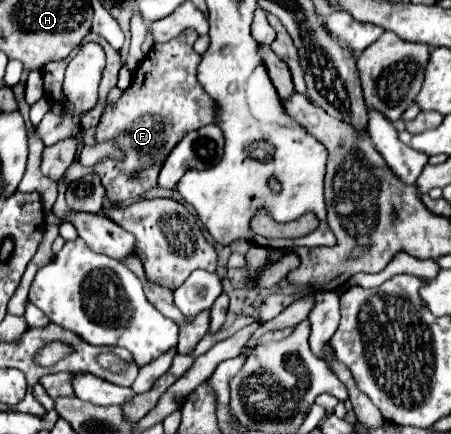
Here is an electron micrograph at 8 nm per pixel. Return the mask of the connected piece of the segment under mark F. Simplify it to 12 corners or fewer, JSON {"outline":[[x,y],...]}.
{"outline":[[196,32],[152,46],[106,100],[96,142],[122,160],[74,162],[114,204],[158,186],[188,132],[214,122]]}

